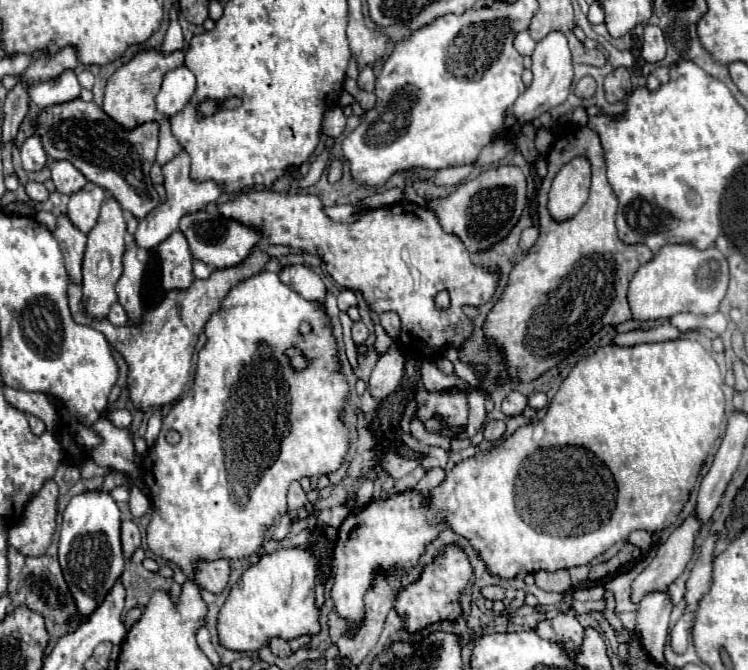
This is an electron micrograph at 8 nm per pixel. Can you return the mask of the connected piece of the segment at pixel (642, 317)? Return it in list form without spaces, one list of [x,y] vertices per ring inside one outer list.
[[[667,245],[663,247],[653,261],[639,267],[629,285],[629,307],[633,311],[633,319],[637,321],[653,321],[661,317],[671,317],[681,311],[689,311],[693,315],[711,315],[719,309],[719,303],[725,297],[729,283],[729,267],[725,255],[713,245],[703,251],[691,245]]]

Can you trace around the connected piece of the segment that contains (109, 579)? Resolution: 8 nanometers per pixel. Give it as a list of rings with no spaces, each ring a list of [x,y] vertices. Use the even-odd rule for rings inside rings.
[[[91,491],[77,495],[69,501],[63,511],[63,525],[59,535],[59,563],[63,567],[63,577],[67,579],[69,591],[75,599],[77,617],[71,619],[73,625],[79,625],[111,591],[115,581],[123,573],[123,553],[119,541],[121,513],[117,503],[109,493]]]

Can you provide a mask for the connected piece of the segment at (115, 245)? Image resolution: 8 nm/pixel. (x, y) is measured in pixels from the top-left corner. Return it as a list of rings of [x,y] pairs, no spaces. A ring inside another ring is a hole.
[[[107,199],[101,207],[97,225],[87,233],[87,249],[83,257],[83,309],[93,319],[105,319],[109,307],[117,301],[115,283],[121,277],[123,265],[121,257],[125,253],[125,219],[119,203],[115,199]]]

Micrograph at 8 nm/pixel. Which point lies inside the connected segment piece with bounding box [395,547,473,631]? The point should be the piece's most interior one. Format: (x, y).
(436, 595)

